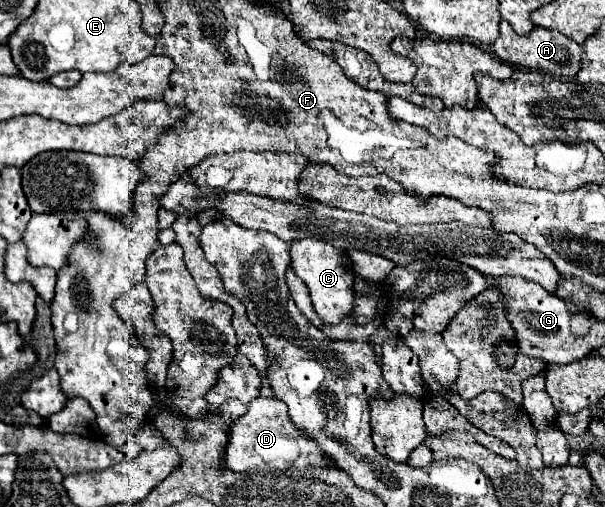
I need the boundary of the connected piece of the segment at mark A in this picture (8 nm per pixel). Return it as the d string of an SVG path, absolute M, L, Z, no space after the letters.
M500 22L500 38L492 44L494 54L506 62L506 64L514 64L514 66L522 66L522 68L530 68L536 70L540 74L550 74L550 76L560 76L566 80L576 78L578 70L580 70L580 60L582 60L582 46L576 44L574 40L566 38L564 34L560 34L558 30L548 30L548 28L534 28L528 36L516 36L512 26L508 22Z

